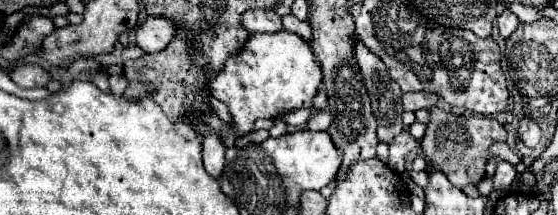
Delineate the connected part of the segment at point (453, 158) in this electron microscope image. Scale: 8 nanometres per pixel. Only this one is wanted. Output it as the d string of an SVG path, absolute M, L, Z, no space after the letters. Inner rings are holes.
M433 106L429 112L431 120L427 124L425 136L421 138L425 158L433 166L441 168L449 182L457 188L463 188L467 184L479 184L485 176L485 156L489 146L495 142L503 142L507 138L503 124L489 116L459 116L453 112L445 112L437 106Z

